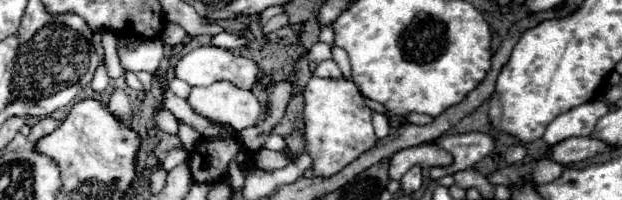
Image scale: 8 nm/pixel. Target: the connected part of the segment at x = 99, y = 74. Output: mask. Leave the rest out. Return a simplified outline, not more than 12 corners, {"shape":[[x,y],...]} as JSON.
{"shape":[[99,64],[93,82],[89,84],[93,92],[103,92],[109,84],[105,64]]}

